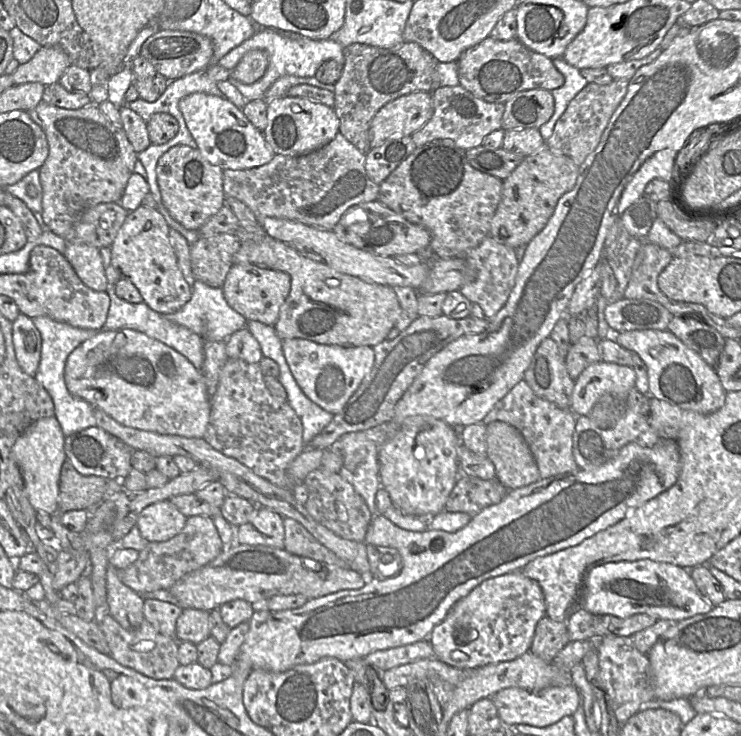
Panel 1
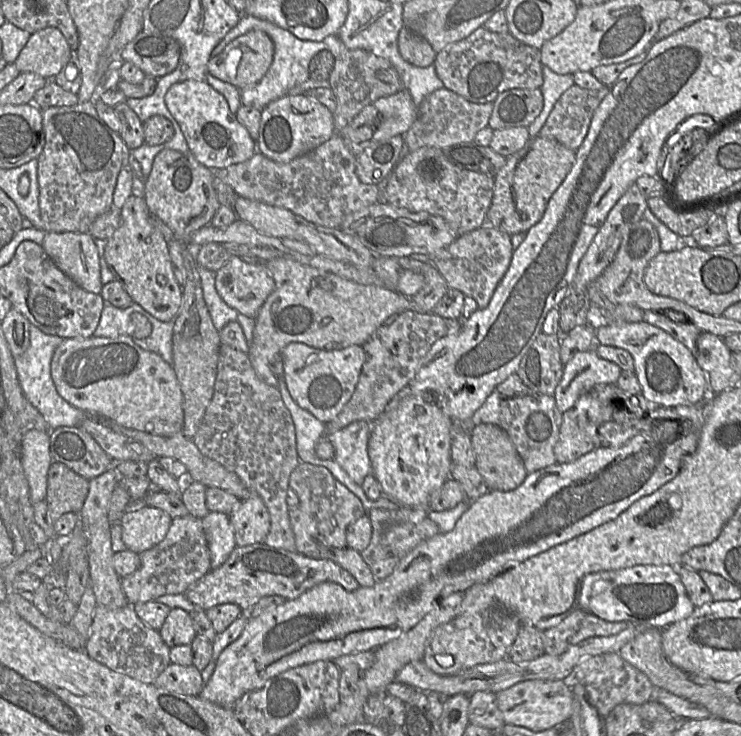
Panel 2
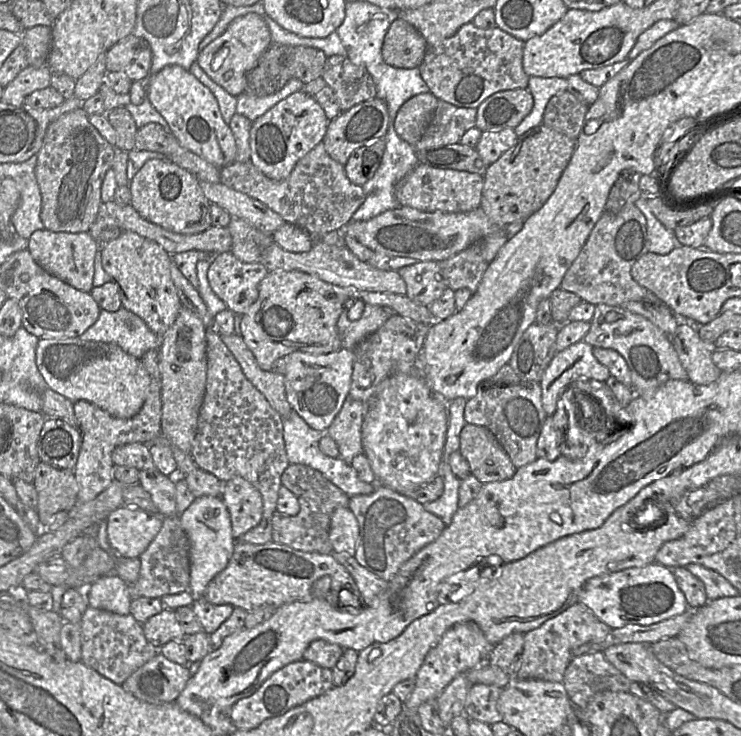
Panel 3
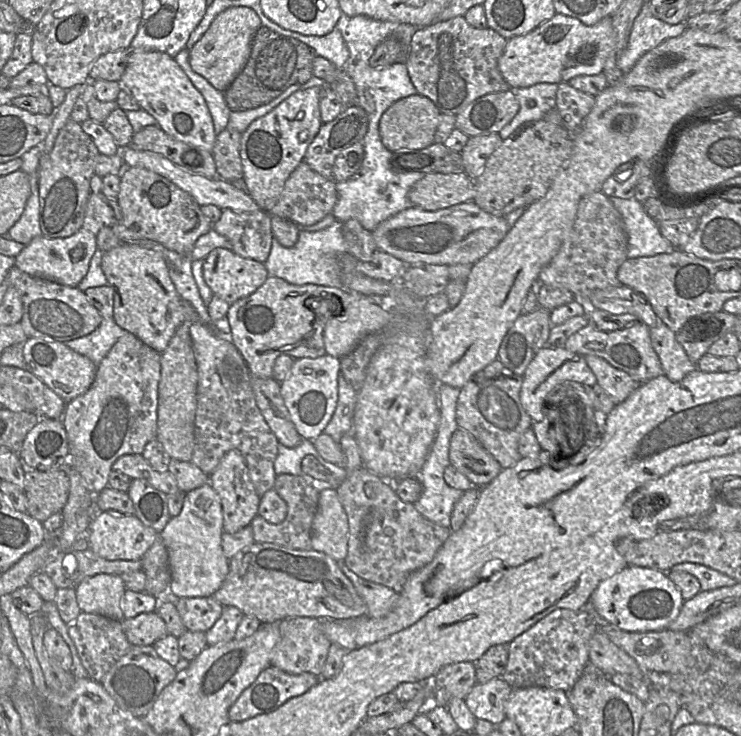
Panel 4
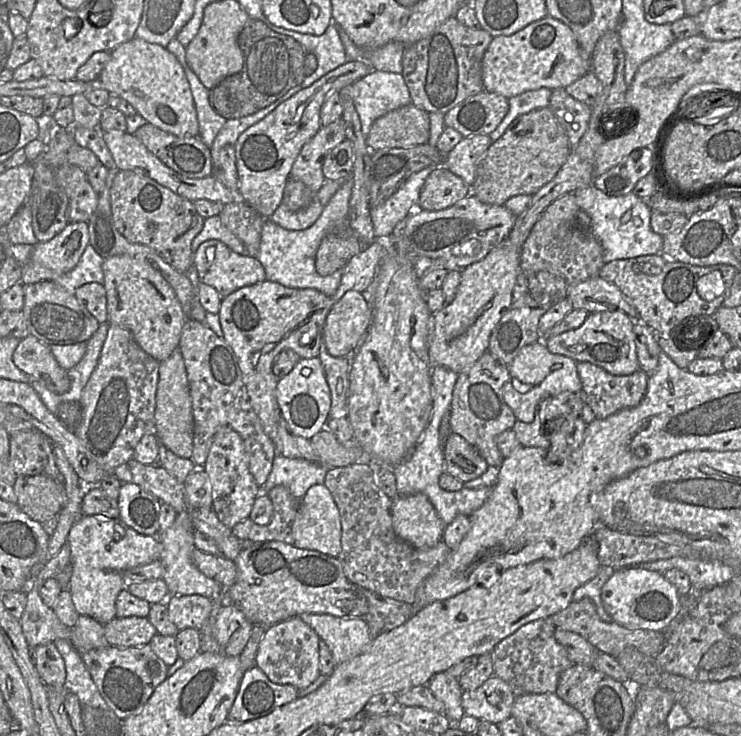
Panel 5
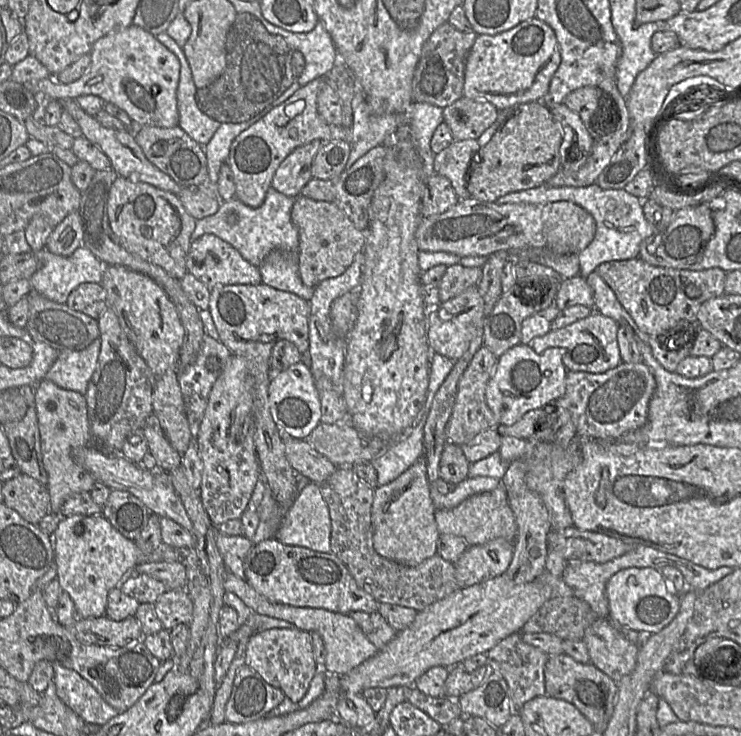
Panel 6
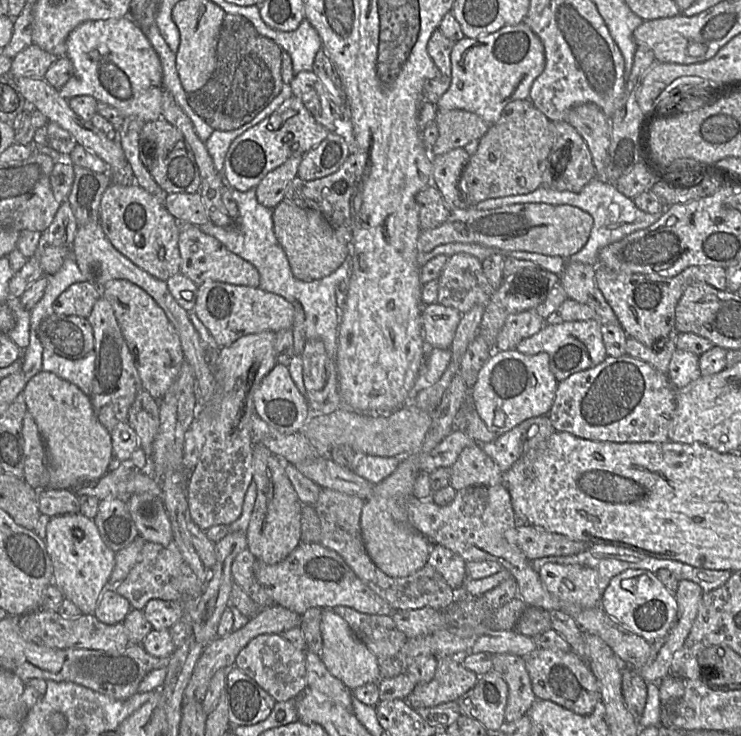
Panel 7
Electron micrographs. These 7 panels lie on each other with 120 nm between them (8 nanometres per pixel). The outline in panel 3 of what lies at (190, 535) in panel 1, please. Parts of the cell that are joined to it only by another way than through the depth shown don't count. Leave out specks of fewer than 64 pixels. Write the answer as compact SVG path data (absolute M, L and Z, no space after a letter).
M179 517L164 518L157 536L147 549L139 556L141 562L139 578L128 584L130 598L162 598L166 595L188 591L190 583L190 543L183 530Z

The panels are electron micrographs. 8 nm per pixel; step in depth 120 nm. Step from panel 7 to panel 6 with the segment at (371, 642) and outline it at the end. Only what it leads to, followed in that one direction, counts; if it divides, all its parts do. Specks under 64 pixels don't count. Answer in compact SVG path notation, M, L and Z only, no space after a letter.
M351 612L350 617L359 625L365 636L378 650L383 649L397 634L397 631L378 612Z

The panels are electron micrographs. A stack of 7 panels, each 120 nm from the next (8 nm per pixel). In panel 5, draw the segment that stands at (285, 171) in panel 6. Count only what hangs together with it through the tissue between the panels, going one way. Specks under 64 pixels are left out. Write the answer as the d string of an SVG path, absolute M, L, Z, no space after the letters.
M342 117L322 126L302 147L293 163L289 179L302 181L316 193L326 181L322 168L325 157L346 139L346 124Z

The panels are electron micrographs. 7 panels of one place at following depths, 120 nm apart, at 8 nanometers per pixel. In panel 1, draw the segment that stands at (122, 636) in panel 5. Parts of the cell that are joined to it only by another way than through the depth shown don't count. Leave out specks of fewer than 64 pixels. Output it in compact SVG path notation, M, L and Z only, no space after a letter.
M192 608L183 609L176 622L175 639L195 645L210 637L209 611Z

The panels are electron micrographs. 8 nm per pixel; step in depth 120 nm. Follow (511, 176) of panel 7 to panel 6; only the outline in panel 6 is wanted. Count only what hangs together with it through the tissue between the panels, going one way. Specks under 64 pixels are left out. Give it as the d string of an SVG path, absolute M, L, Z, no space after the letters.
M534 101L506 110L508 116L490 141L481 147L467 175L469 195L480 201L495 202L508 193L544 185L560 170L563 134L550 108Z

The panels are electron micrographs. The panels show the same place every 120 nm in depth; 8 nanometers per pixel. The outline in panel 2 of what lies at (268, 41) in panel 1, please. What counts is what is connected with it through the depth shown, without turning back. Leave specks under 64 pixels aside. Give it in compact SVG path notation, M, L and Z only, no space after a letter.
M248 13L242 14L238 24L232 28L224 38L213 49L211 56L218 55L227 44L233 39L247 33L250 30L258 29L267 33L274 43L273 62L264 77L252 87L240 90L241 104L263 110L269 103L285 95L290 94L290 90L310 79L309 63L314 55L323 50L328 50L337 58L342 55L347 48L337 35L327 36L322 41L302 40L286 29L283 29L270 21L257 18Z

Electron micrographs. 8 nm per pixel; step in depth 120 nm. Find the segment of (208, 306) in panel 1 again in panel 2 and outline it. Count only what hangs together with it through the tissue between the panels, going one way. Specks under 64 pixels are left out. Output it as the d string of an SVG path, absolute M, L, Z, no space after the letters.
M198 266L203 298L210 314L212 323L220 331L227 323L236 321L239 312L227 305L215 288L215 273Z

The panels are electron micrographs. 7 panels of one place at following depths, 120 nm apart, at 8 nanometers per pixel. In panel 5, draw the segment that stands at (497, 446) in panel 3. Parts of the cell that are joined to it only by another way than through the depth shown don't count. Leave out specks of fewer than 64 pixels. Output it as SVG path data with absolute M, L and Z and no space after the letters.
M450 433L444 448L445 472L463 483L486 472L489 465L462 436Z

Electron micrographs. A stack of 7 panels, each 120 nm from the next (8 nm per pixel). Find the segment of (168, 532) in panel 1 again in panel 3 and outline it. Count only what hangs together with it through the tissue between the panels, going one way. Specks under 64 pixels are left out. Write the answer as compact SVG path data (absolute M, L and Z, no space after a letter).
M122 506L107 519L110 550L123 558L139 558L160 531L164 518L137 506Z

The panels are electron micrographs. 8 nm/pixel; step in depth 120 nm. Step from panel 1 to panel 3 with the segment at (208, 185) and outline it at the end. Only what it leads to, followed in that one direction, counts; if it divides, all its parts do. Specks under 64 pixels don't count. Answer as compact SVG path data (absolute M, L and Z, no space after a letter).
M167 159L147 161L129 182L130 205L145 220L179 234L197 234L212 226L210 206L199 179Z

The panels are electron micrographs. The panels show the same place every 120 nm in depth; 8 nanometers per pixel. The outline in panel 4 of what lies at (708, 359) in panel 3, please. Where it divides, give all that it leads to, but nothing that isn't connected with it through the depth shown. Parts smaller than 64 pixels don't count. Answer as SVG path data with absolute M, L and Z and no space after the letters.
M664 323L650 327L650 340L656 352L664 375L671 381L681 381L688 373L697 369L696 363L687 356L682 345L676 339L676 333Z

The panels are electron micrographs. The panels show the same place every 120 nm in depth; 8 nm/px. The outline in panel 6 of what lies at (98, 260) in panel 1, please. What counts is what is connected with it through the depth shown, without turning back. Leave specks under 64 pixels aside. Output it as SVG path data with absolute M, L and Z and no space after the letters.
M78 212L68 214L49 235L45 248L53 254L71 255L83 245L82 224Z

